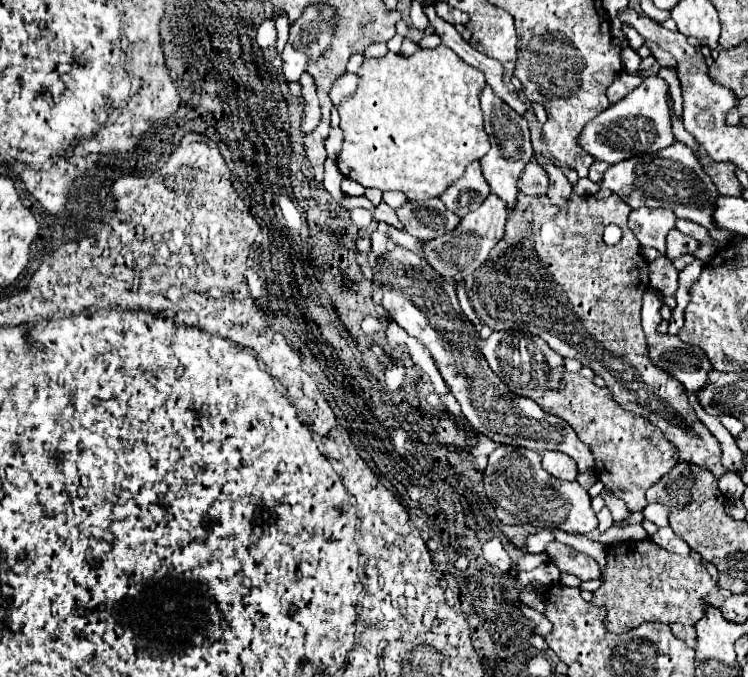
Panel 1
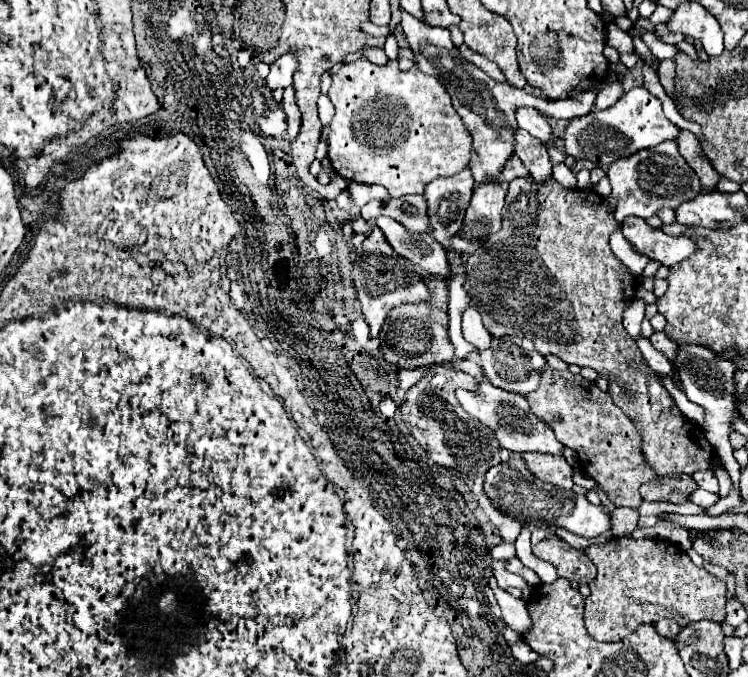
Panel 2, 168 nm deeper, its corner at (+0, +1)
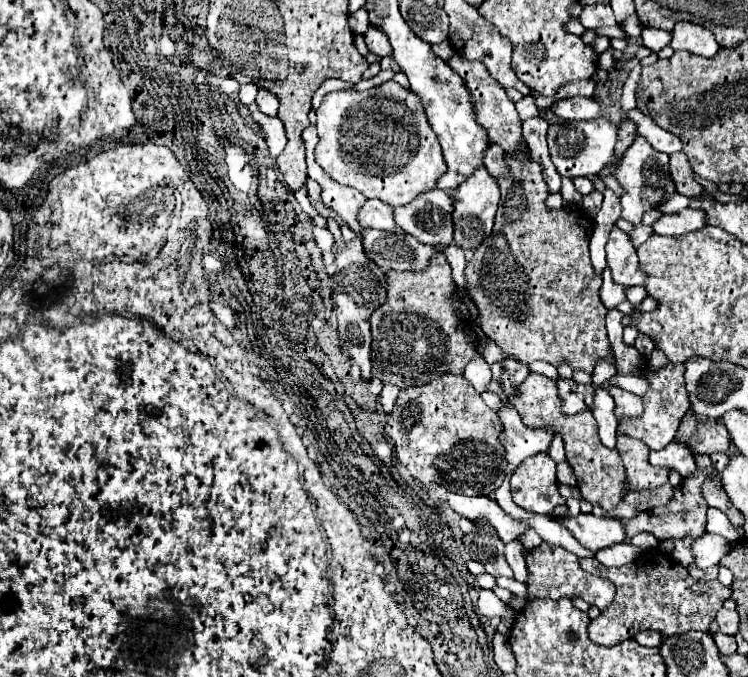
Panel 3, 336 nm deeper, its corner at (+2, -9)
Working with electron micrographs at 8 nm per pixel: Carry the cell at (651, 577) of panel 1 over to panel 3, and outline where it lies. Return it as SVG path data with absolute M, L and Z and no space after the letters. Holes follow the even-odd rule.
M658 552L644 554L636 562L620 568L606 568L596 558L582 558L580 566L586 572L594 572L602 578L608 576L608 580L616 586L614 602L608 606L608 610L600 612L600 616L588 624L590 640L600 646L614 646L642 630L656 630L662 636L684 634L690 630L708 632L708 626L716 618L716 612L732 594L732 590L728 586L722 586L718 580L694 580L684 566L674 562L674 558L662 556Z

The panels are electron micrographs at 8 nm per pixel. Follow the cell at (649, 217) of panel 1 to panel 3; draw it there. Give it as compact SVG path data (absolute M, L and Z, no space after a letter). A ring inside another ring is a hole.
M612 228L606 244L606 262L612 272L612 280L624 288L638 286L646 280L646 274L638 274L638 256L626 232Z

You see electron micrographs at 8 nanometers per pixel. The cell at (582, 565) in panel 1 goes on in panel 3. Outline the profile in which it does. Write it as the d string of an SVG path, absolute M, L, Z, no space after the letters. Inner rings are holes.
M542 542L538 548L530 550L526 554L526 568L528 568L528 600L542 600L542 598L550 598L550 600L558 600L562 596L566 598L582 598L588 604L606 610L616 594L616 588L610 580L584 572L580 568L578 556L574 556L572 552L564 550L562 546L554 546L554 544L546 544Z

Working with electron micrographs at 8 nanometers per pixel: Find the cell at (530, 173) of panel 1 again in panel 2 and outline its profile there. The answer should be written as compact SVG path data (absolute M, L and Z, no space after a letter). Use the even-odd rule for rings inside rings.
M512 156L512 160L508 160L508 164L504 166L504 180L512 182L516 178L530 178L530 172L524 168L518 156Z

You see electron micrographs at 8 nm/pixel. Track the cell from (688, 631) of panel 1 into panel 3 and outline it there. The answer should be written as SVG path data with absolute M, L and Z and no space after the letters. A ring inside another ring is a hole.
M640 632L640 634L634 636L634 640L642 646L660 646L662 634L658 634L658 632Z

